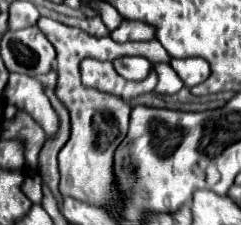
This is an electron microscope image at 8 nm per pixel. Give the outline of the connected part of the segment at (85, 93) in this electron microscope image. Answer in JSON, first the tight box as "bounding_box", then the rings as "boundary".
{"bounding_box":[38,18,168,208],"boundary":[[[40,18],[38,28],[46,38],[52,42],[56,50],[56,96],[58,100],[68,108],[70,112],[70,140],[58,154],[58,168],[60,168],[60,192],[62,196],[72,196],[96,206],[104,208],[118,208],[122,200],[118,198],[116,186],[114,186],[114,174],[112,174],[112,154],[118,148],[118,144],[124,140],[128,132],[128,118],[130,118],[130,106],[112,96],[104,94],[94,88],[86,88],[80,82],[78,64],[82,58],[98,58],[98,60],[114,60],[122,56],[146,56],[152,64],[156,62],[168,62],[168,54],[162,48],[158,40],[150,42],[115,42],[110,36],[94,38],[84,34],[80,28],[64,26],[50,18]]]}

